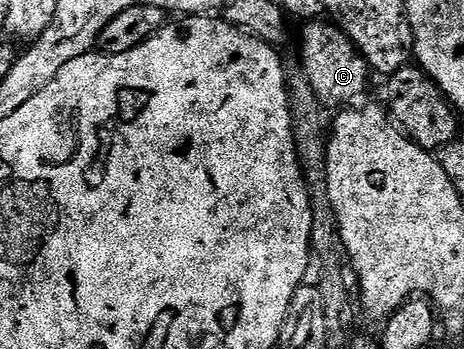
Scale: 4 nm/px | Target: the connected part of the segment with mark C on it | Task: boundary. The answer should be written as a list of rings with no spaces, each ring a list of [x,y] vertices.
[[[308,21],[303,24],[304,32],[300,35],[300,63],[310,87],[317,95],[317,101],[324,109],[336,107],[344,109],[356,105],[368,91],[370,68],[361,57],[360,51],[348,40],[348,36],[339,26],[325,21]]]

